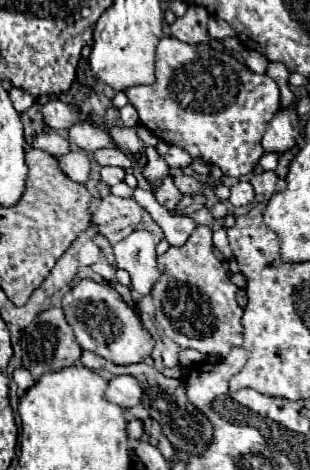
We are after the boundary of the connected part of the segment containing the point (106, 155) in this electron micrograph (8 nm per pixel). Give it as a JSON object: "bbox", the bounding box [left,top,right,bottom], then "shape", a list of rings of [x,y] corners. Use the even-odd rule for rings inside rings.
{"bbox":[93,148,131,170],"shape":[[[103,148],[103,150],[95,150],[93,152],[93,158],[99,166],[121,166],[125,170],[131,168],[131,162],[125,158],[123,152],[119,150],[109,150],[109,148]]]}

